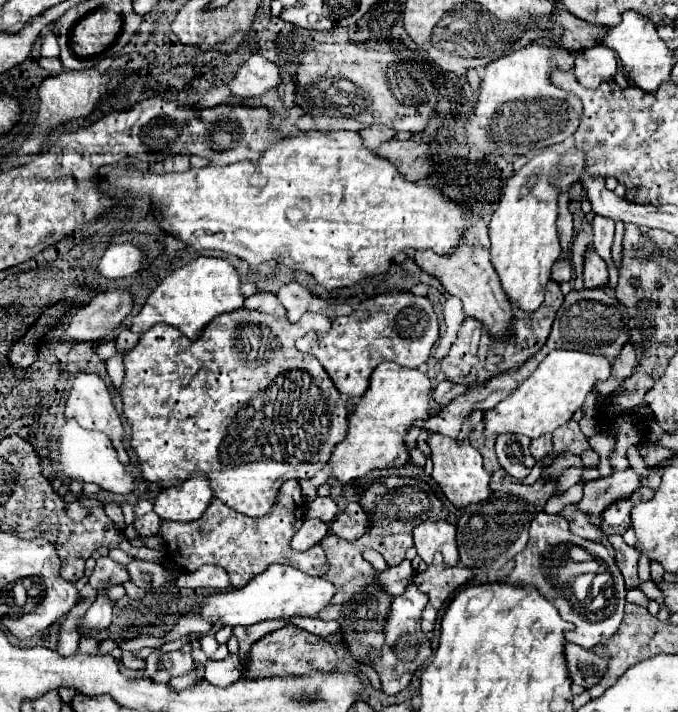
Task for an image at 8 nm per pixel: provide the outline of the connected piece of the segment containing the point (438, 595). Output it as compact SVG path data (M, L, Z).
M439 554L435 556L433 564L429 564L429 568L425 572L415 576L417 588L421 588L421 592L429 594L429 602L427 602L427 608L423 610L423 618L421 618L423 632L433 630L439 610L445 606L445 602L451 598L451 594L455 594L465 582L471 582L471 580L473 580L473 574L469 568L447 566L447 564L443 564L443 558Z

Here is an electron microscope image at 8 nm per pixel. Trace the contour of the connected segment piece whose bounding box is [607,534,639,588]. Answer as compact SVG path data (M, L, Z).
M617 534L607 536L607 540L611 542L611 546L615 548L617 556L617 566L621 570L623 578L625 578L625 586L627 588L637 588L639 586L639 576L637 576L637 560L639 560L639 552L631 546L625 544L625 540Z

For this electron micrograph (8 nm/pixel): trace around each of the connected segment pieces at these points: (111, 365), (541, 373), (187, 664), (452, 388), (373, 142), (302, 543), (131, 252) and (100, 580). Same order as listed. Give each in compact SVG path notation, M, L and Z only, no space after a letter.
M117 352L113 358L109 358L107 362L107 374L111 378L111 382L115 384L115 388L119 388L121 380L123 380L123 354Z
M553 350L537 366L537 370L515 388L515 392L501 400L493 410L485 412L485 436L491 434L525 434L529 438L539 438L545 432L553 432L567 424L575 410L579 410L593 390L595 382L609 378L611 360L597 354L577 352L577 350Z
M169 652L161 656L161 668L169 670L171 676L181 676L185 672L189 672L195 666L191 654L183 654L183 652Z
M441 380L437 386L435 386L435 392L433 392L433 398L441 404L441 406L447 406L453 398L465 394L467 388L463 384L453 384L451 380Z
M373 126L373 128L363 128L363 130L359 130L359 136L361 136L361 140L365 142L365 146L367 146L369 150L377 148L377 146L379 146L381 142L385 142L385 140L391 140L395 134L397 134L397 132L391 130L391 128L387 128L387 126Z
M305 518L303 526L295 532L291 546L295 550L307 550L315 544L321 542L321 538L325 538L329 532L329 526L323 520L313 520L313 518Z
M113 244L105 250L97 264L97 272L107 280L117 280L135 274L141 268L143 252L131 244Z
M109 556L107 558L97 558L97 566L89 576L89 586L95 590L103 590L105 586L111 584L123 584L129 580L129 574L123 564L113 562Z

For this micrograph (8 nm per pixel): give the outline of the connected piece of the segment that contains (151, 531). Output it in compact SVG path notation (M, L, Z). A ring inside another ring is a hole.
M149 512L149 514L145 514L145 516L135 518L133 526L135 526L135 530L137 530L141 536L155 536L155 534L159 532L161 518L159 518L155 512Z

